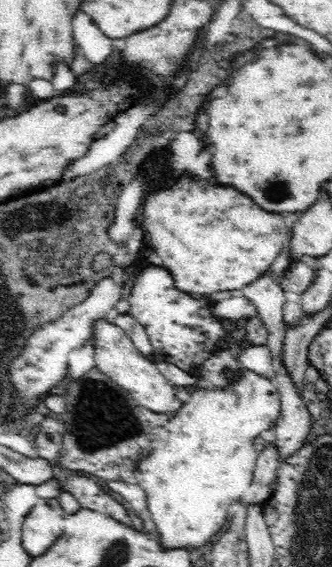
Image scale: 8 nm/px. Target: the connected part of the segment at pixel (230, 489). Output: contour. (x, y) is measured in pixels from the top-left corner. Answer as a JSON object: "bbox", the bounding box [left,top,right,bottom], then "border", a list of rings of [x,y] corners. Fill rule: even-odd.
{"bbox":[136,369,280,549],"border":[[[240,369],[236,373],[236,377],[228,383],[226,389],[220,389],[220,386],[216,386],[215,389],[200,388],[197,386],[192,386],[190,389],[190,397],[184,401],[184,405],[179,407],[178,411],[167,419],[167,424],[162,427],[162,430],[158,435],[150,439],[148,443],[148,449],[144,453],[142,459],[138,459],[138,467],[136,467],[136,479],[137,483],[140,483],[140,487],[146,492],[146,503],[148,504],[148,511],[150,512],[151,518],[155,523],[155,529],[158,531],[159,542],[164,548],[174,549],[187,547],[201,547],[206,545],[206,543],[211,543],[215,535],[222,529],[229,527],[229,507],[238,503],[239,497],[249,489],[249,485],[252,481],[253,471],[255,468],[255,463],[257,460],[258,452],[254,449],[254,441],[238,441],[238,439],[226,439],[226,437],[238,437],[238,435],[228,435],[228,433],[238,433],[238,431],[226,431],[228,427],[232,429],[234,425],[242,425],[242,431],[252,433],[252,431],[264,431],[268,429],[266,425],[272,425],[276,421],[278,414],[280,413],[280,398],[278,398],[278,391],[275,385],[262,374],[254,372],[254,370]]]}

